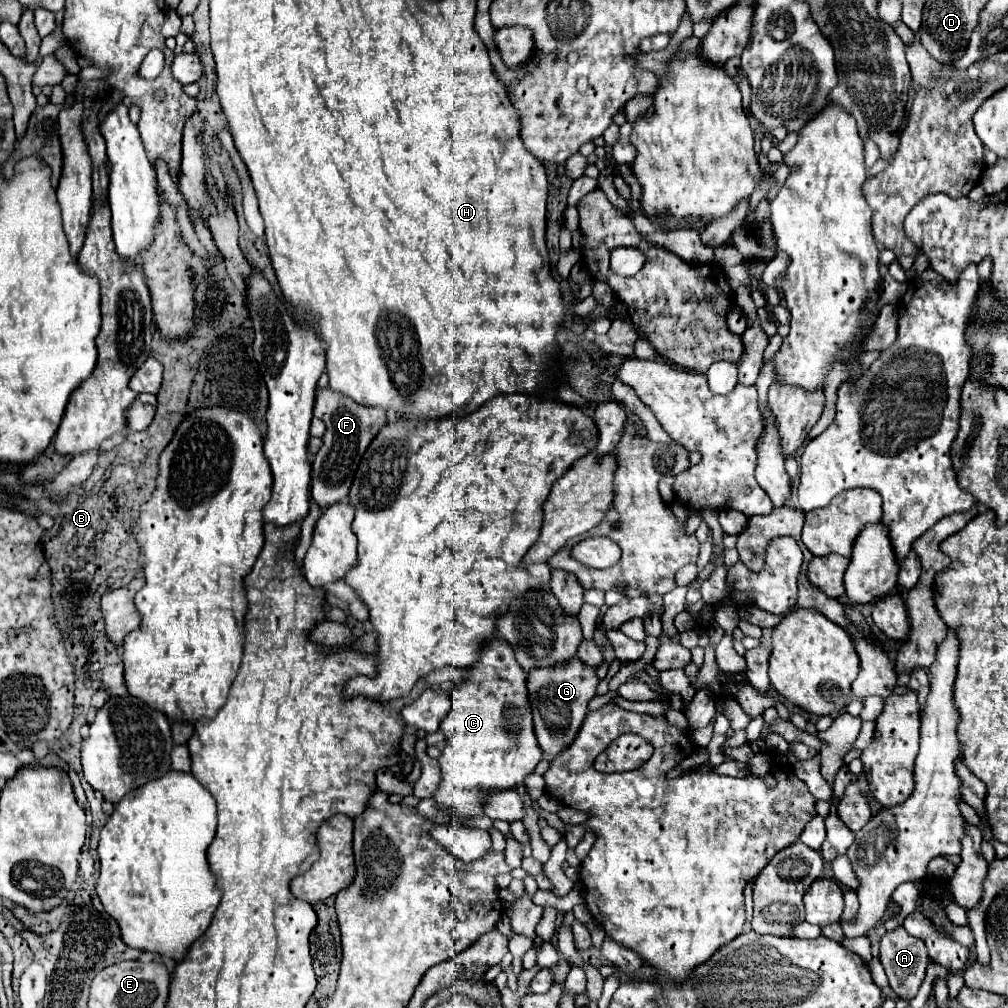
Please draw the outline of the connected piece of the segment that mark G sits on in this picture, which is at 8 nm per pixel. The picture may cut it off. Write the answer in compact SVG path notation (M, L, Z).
M578 658L570 660L566 666L532 670L528 674L528 698L534 714L534 732L546 760L552 762L558 754L562 754L562 750L566 750L566 746L574 742L588 714L588 702L596 696L596 686L596 670L584 666Z

